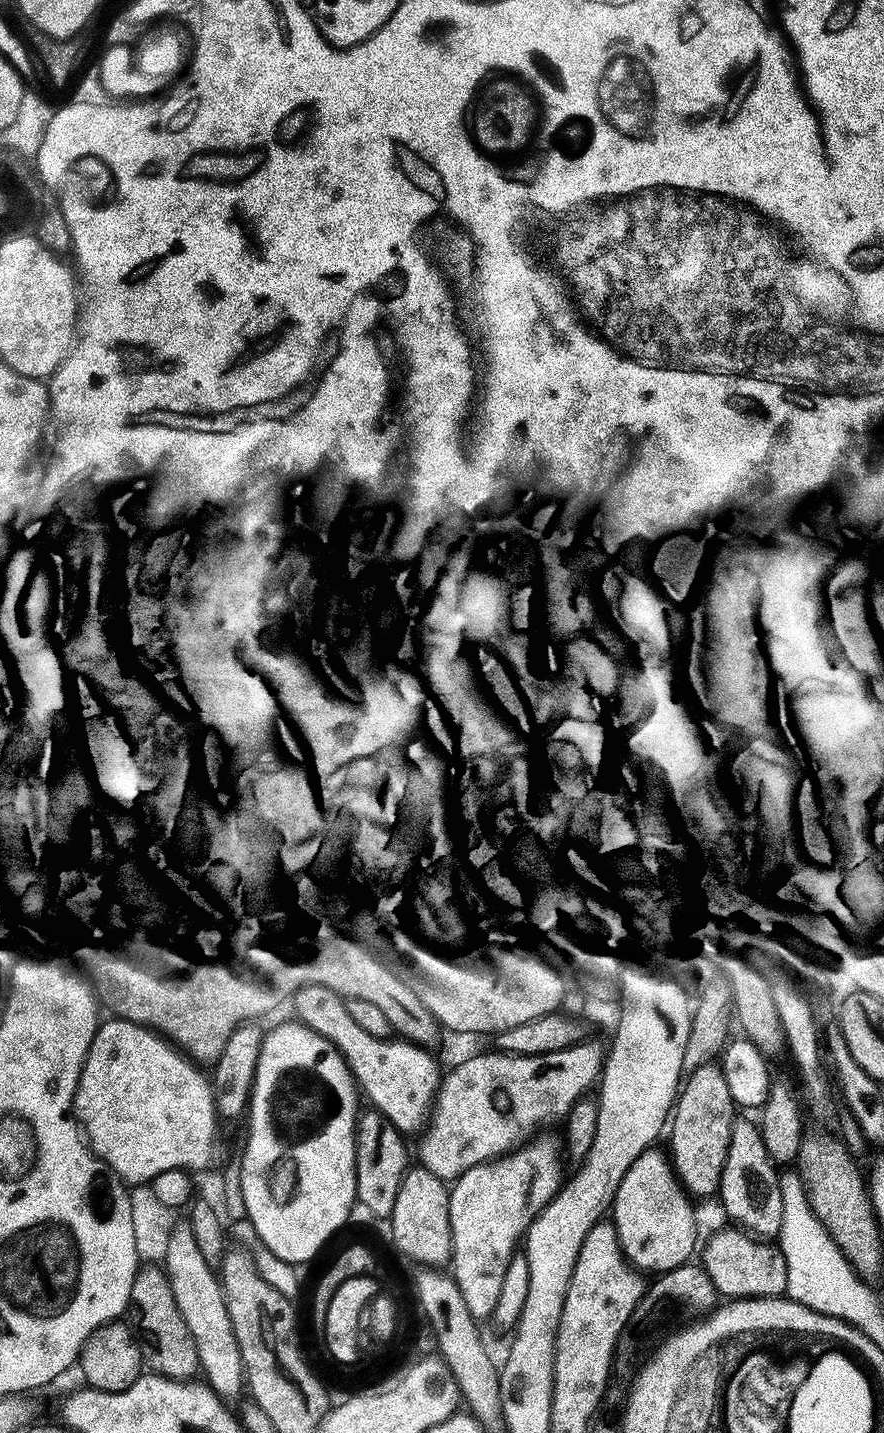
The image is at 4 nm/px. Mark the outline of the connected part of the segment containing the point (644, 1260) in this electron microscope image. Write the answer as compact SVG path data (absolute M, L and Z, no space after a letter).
M649 1150L643 1152L630 1170L626 1170L626 1178L622 1178L622 1186L618 1186L618 1194L610 1205L610 1220L616 1226L616 1237L624 1258L633 1268L641 1273L663 1274L689 1263L693 1259L692 1251L696 1248L696 1216L692 1213L693 1201L688 1192L681 1187L673 1172L671 1159L662 1151Z

